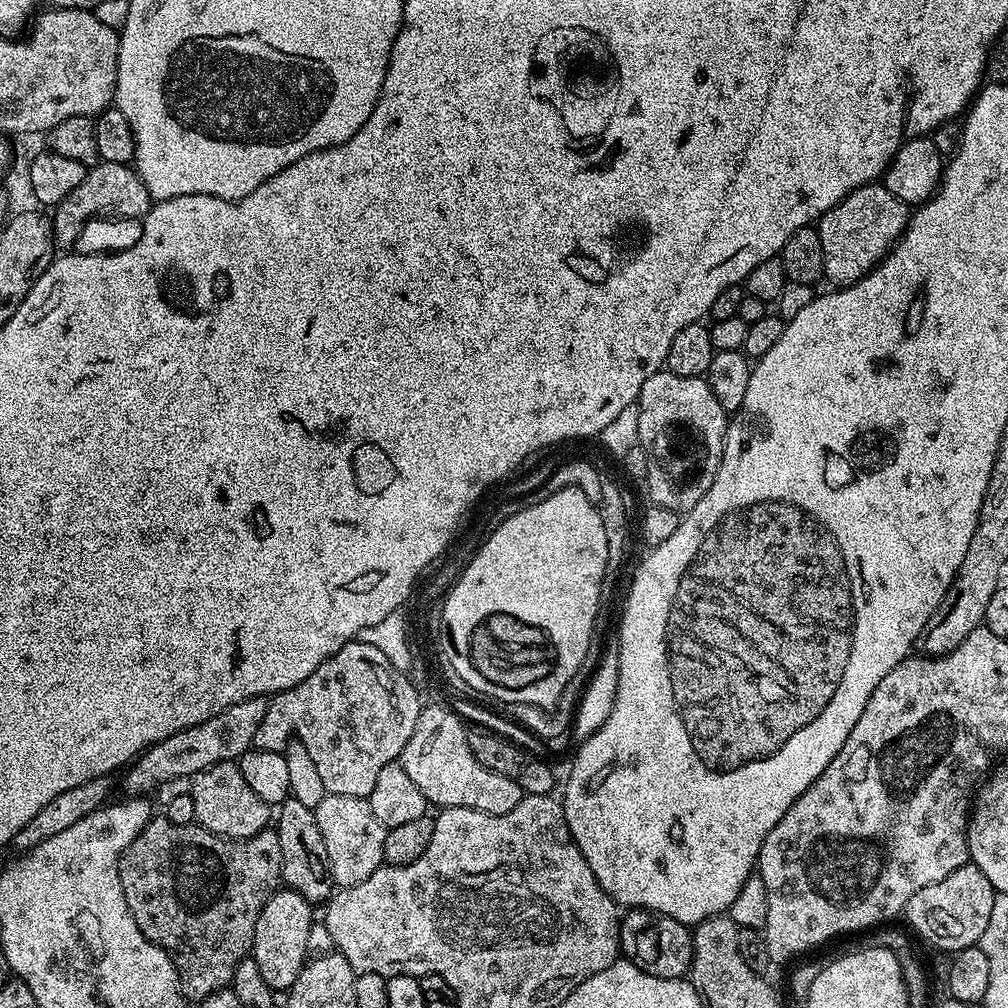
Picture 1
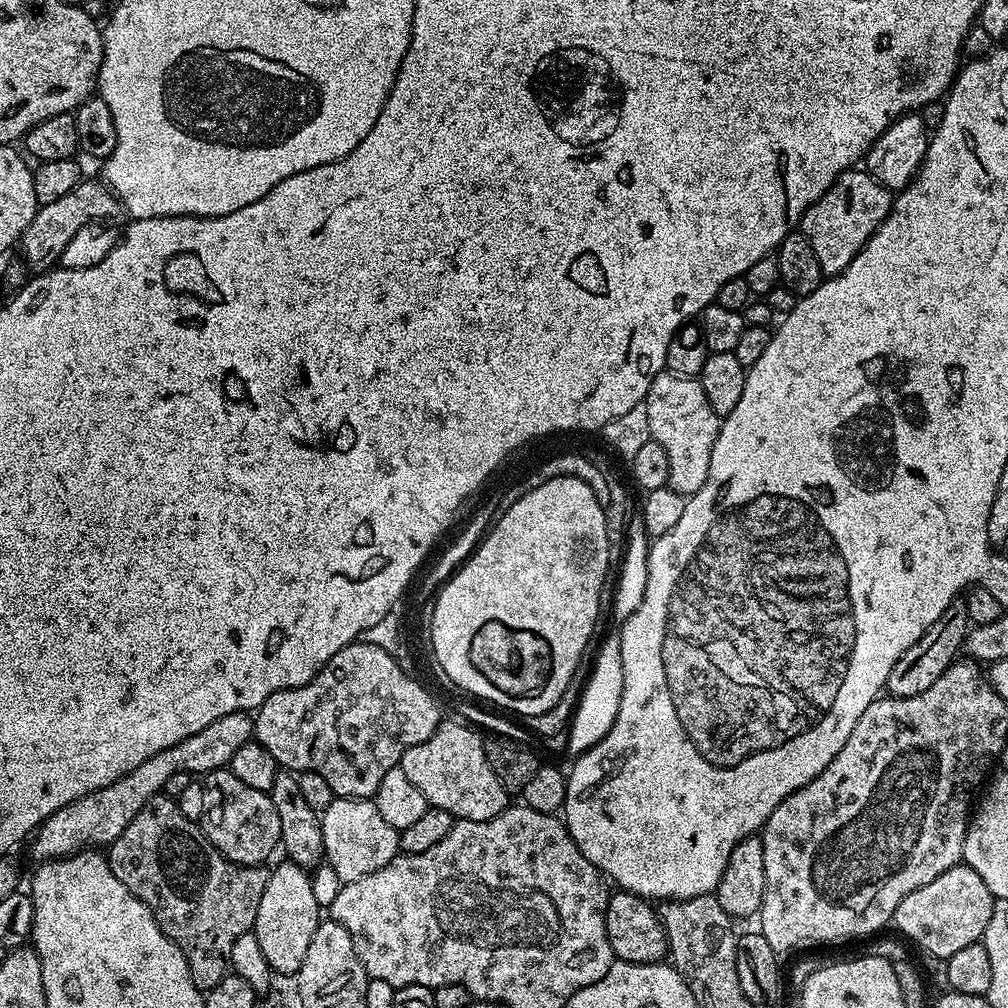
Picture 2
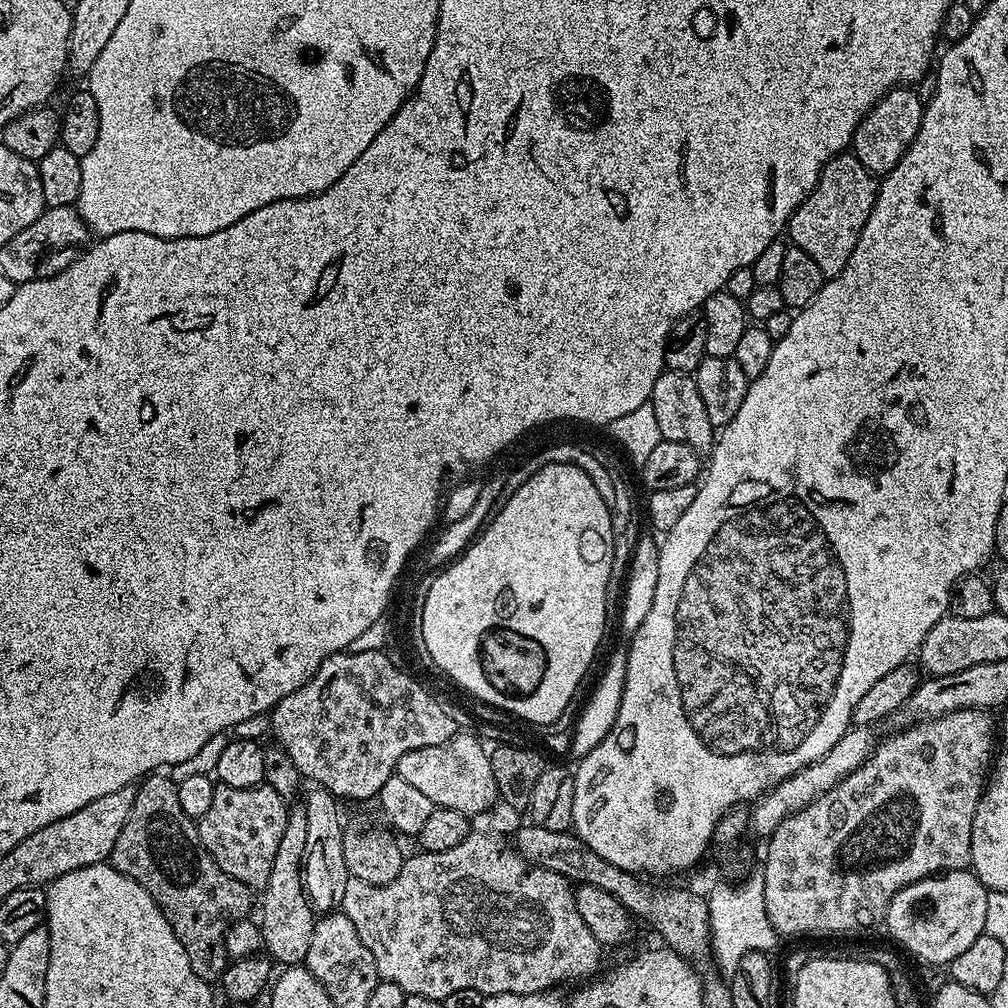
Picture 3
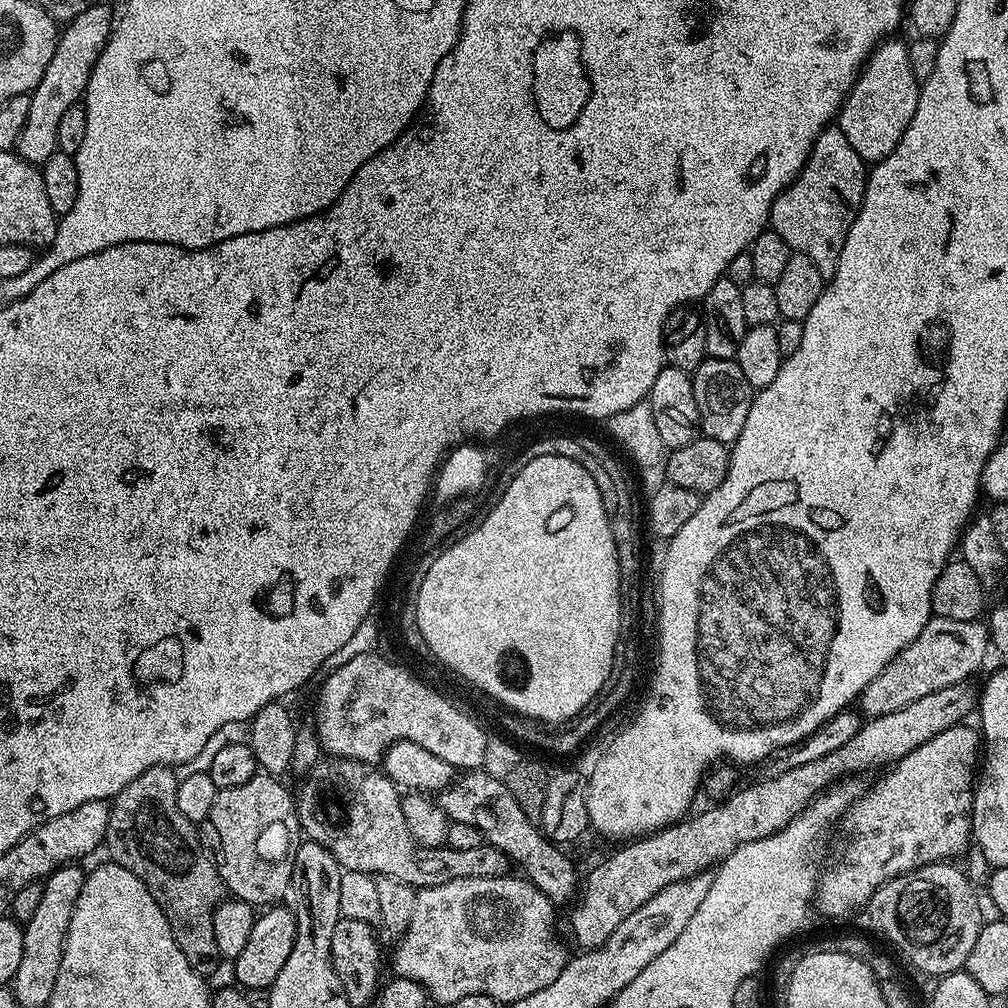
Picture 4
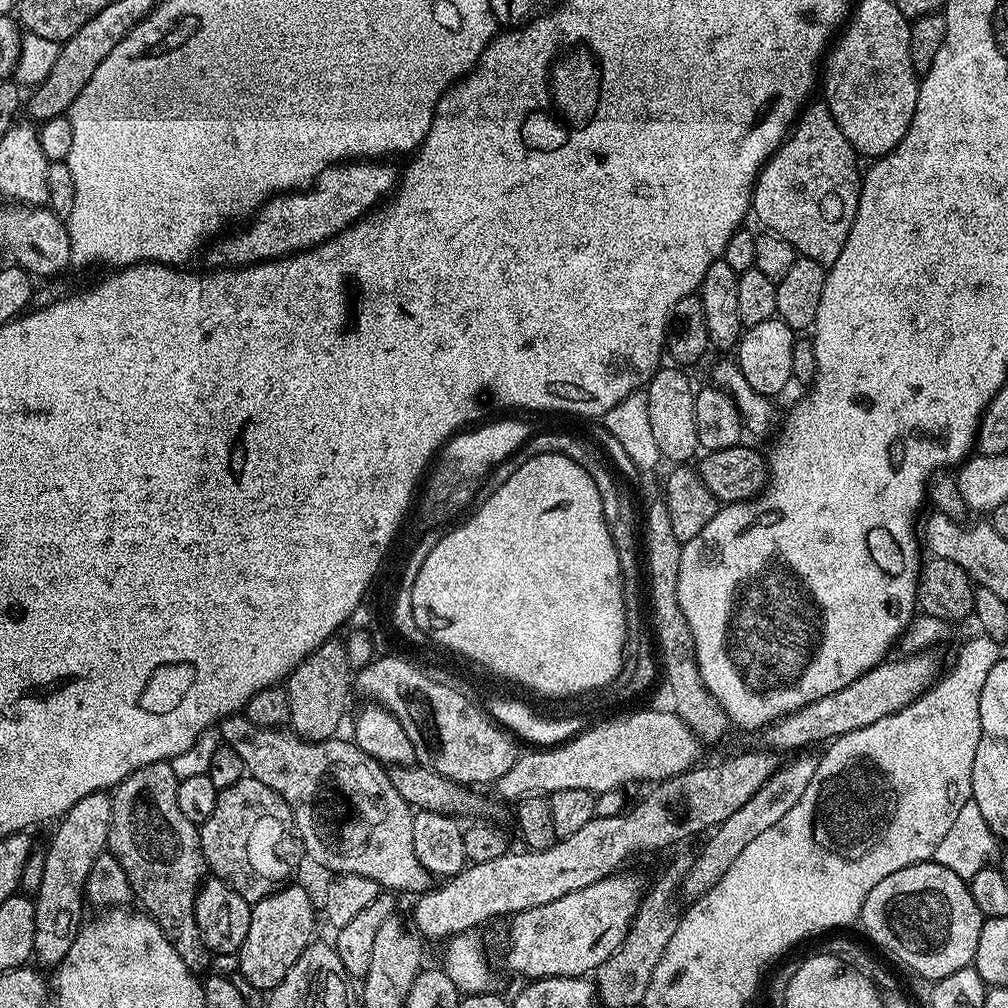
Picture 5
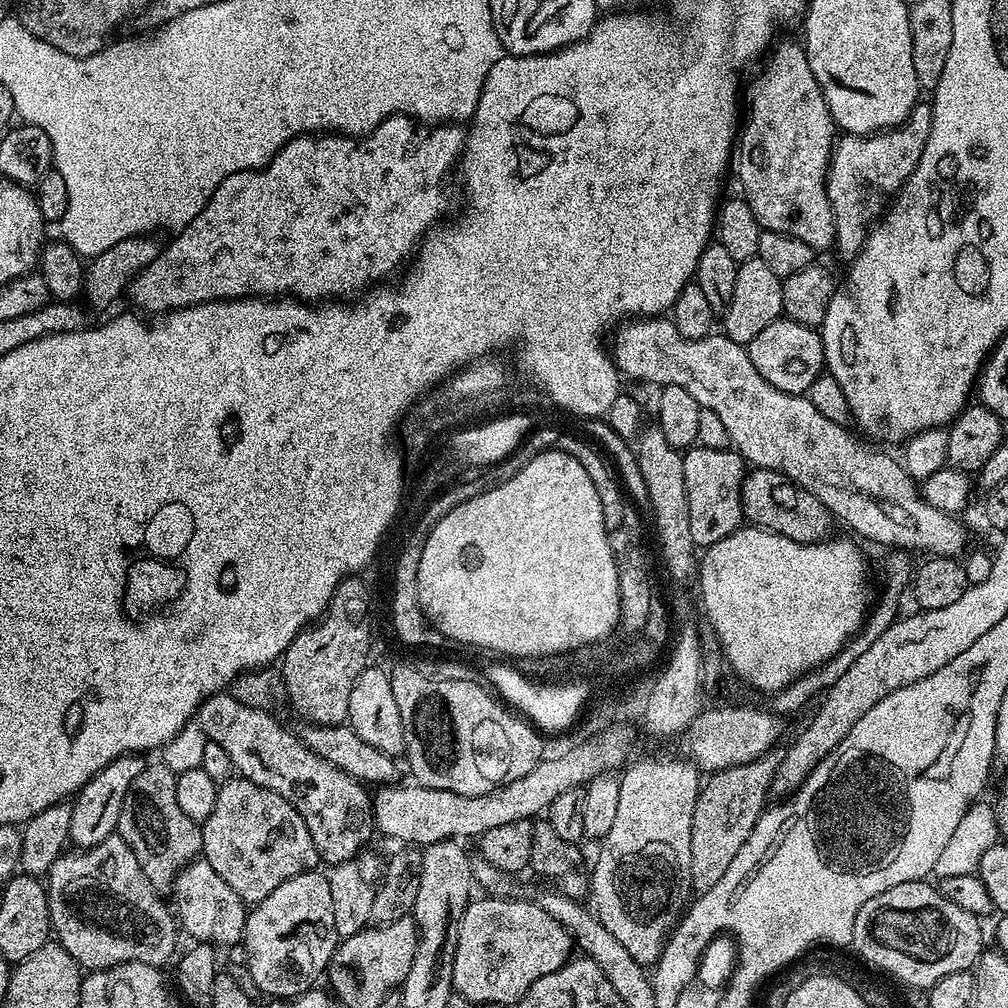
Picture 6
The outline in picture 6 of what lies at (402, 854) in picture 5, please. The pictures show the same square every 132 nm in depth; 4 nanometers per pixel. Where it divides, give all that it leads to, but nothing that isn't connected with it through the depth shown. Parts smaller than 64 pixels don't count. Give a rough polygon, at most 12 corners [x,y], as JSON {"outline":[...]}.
{"outline":[[227,691],[194,720],[302,814],[325,865],[367,845],[369,789]]}

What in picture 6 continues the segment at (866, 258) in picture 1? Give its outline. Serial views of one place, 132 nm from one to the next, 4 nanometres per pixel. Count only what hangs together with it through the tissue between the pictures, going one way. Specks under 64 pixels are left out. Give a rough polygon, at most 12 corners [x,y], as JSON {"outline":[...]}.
{"outline":[[803,43],[763,61],[738,136],[761,229],[831,249],[838,129]]}

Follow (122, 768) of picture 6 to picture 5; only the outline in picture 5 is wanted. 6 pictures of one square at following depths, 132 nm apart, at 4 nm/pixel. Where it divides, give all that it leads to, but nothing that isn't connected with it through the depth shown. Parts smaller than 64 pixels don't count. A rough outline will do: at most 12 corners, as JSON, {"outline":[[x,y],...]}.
{"outline":[[111,795],[59,817],[34,893],[34,960],[59,966],[86,920]]}

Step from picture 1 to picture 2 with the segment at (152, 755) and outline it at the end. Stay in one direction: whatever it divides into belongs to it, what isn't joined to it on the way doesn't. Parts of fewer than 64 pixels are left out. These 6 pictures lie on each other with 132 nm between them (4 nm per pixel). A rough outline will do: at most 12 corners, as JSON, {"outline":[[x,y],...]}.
{"outline":[[247,712],[146,758],[50,814],[36,862],[113,844],[173,774],[228,768],[253,736]]}

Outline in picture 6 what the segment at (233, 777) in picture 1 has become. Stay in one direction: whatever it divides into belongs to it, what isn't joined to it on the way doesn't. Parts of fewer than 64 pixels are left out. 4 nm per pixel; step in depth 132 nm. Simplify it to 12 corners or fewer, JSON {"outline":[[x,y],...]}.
{"outline":[[217,787],[203,859],[248,906],[321,863],[302,814]]}

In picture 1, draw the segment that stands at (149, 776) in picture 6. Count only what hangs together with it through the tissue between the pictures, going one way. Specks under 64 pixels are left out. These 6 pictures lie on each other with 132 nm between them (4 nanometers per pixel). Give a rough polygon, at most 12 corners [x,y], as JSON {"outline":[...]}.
{"outline":[[160,814],[118,874],[189,1002],[231,985],[281,887],[272,830]]}

